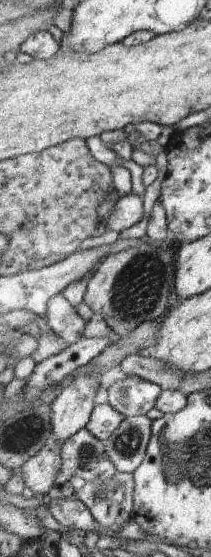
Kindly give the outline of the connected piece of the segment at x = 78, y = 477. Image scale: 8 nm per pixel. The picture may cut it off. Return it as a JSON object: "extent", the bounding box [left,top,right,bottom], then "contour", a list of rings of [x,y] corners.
{"extent":[46,428,135,532],"contour":[[[85,428],[63,444],[62,466],[46,499],[79,500],[91,511],[93,519],[118,532],[133,518],[135,488],[134,474],[119,471],[107,455],[106,443]]]}

